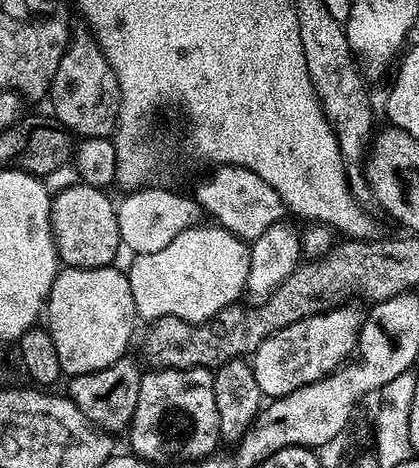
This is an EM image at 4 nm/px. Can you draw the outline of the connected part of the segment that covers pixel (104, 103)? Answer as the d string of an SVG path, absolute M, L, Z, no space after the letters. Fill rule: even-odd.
M83 31L71 33L66 50L62 54L62 62L58 66L50 89L50 112L77 137L111 137L120 118L118 78L91 31Z

